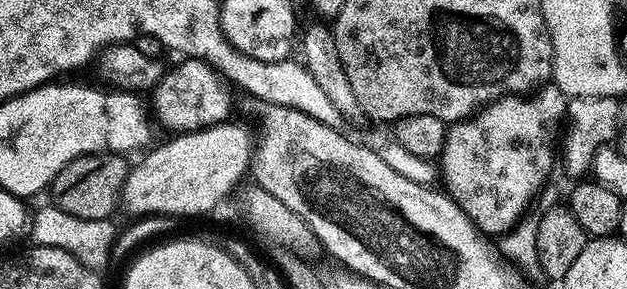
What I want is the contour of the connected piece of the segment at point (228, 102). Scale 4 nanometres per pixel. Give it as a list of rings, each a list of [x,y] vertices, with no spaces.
[[[187,57],[179,62],[171,73],[161,74],[153,90],[159,111],[166,113],[174,131],[206,129],[210,125],[220,125],[223,121],[231,120],[230,108],[234,105],[235,94],[230,82],[206,61]]]

